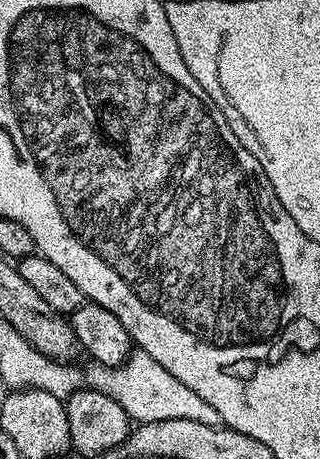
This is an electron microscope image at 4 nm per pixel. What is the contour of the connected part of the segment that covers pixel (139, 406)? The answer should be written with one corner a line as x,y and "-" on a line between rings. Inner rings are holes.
135,350
123,363
115,368
104,368
103,365
92,363
87,372
86,383
99,392
113,397
127,411
127,415
135,422
148,420
192,420
202,424
218,425
220,423
217,410
209,406
185,382
177,382
165,366
153,362
149,354

